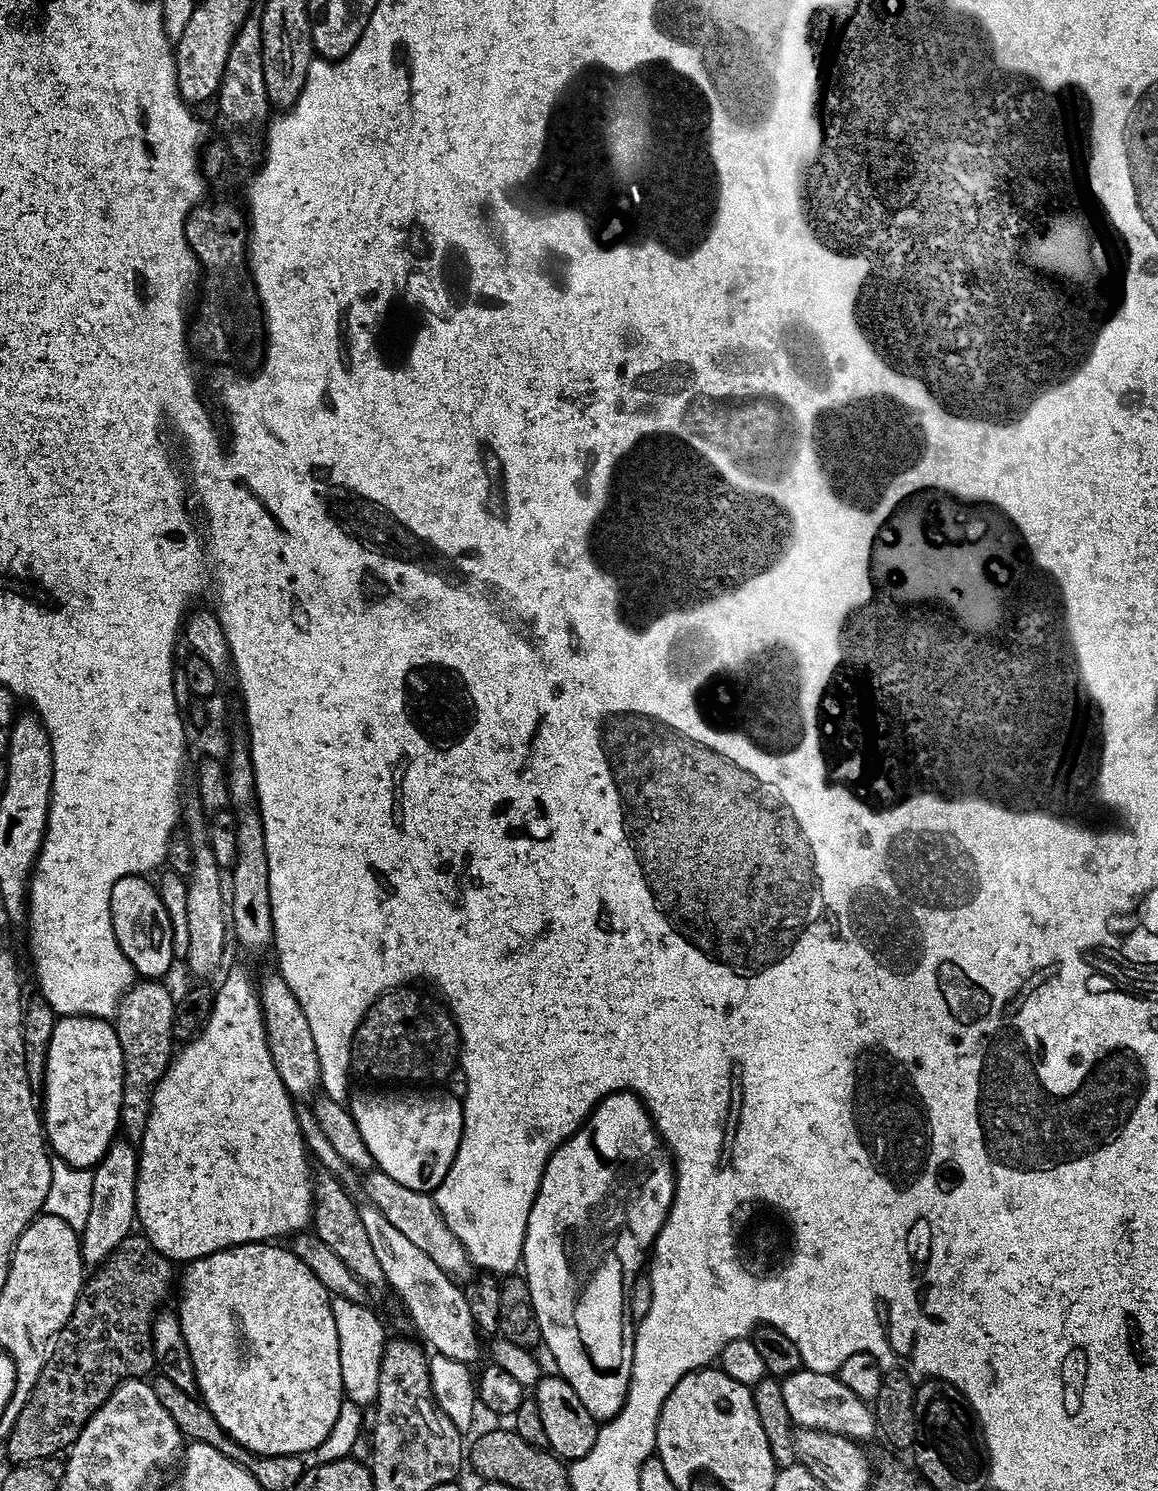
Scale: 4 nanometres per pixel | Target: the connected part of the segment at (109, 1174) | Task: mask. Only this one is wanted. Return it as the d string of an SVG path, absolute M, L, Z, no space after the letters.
M117 1138L106 1150L106 1154L91 1169L90 1214L86 1226L79 1233L80 1253L85 1265L99 1266L107 1260L114 1249L125 1238L133 1235L136 1218L136 1165L138 1148L127 1138Z

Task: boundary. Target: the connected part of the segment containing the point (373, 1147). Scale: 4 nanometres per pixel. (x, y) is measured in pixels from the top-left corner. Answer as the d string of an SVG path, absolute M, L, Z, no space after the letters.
M356 1092L352 1101L347 1101L346 1107L351 1112L362 1141L373 1156L373 1162L379 1171L385 1172L410 1190L435 1193L458 1154L462 1138L464 1106L457 1097L447 1094L431 1096L428 1092Z

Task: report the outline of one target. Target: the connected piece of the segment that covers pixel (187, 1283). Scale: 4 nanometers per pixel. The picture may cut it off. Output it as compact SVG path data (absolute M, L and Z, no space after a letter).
M261 1242L258 1244L236 1244L232 1248L223 1248L209 1256L203 1256L191 1261L184 1272L184 1285L180 1288L180 1308L178 1315L182 1326L182 1338L186 1338L186 1346L190 1350L190 1358L194 1364L194 1374L200 1387L199 1399L210 1414L234 1438L250 1451L259 1456L300 1456L308 1452L315 1453L316 1447L330 1434L334 1421L345 1407L346 1399L342 1384L341 1363L338 1354L338 1326L334 1326L334 1310L332 1296L328 1288L318 1282L318 1278L297 1258L291 1247L279 1248L276 1242Z

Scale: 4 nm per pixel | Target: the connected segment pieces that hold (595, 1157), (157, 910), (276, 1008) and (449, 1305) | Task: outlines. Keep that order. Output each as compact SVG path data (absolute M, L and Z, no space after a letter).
M615 1092L604 1097L599 1104L593 1108L584 1121L583 1128L568 1137L550 1154L550 1158L544 1167L542 1182L538 1186L538 1194L530 1206L530 1214L526 1222L526 1238L524 1239L524 1255L522 1257L522 1272L526 1277L530 1298L537 1324L541 1330L543 1347L548 1347L552 1360L556 1363L555 1371L570 1386L574 1386L574 1394L582 1398L582 1406L590 1410L590 1414L597 1422L607 1422L620 1413L624 1405L624 1399L628 1393L628 1383L632 1373L632 1359L634 1358L634 1320L628 1317L628 1300L624 1297L624 1283L627 1282L628 1267L635 1260L645 1259L646 1253L651 1249L656 1240L672 1205L672 1195L676 1192L676 1177L674 1175L674 1164L662 1143L660 1134L652 1122L652 1116L643 1102L632 1092Z
M147 875L127 876L114 882L114 890L110 890L110 918L112 919L112 938L118 942L122 954L132 963L133 973L137 977L150 980L164 978L174 959L172 955L172 927L170 916L166 914L166 906L162 906L159 887L148 881Z
M272 970L269 976L262 977L260 984L258 980L258 997L260 1010L264 1016L270 1058L274 1062L274 1070L278 1070L278 1078L282 1078L293 1101L311 1101L314 1096L312 1088L321 1087L322 1081L318 1050L314 1046L314 1038L310 1038L310 1022L306 1014L302 1014L302 1006L276 970Z
M364 1202L357 1209L374 1251L374 1258L378 1259L382 1268L385 1283L389 1283L398 1294L419 1334L437 1355L467 1364L474 1363L480 1352L480 1328L470 1313L470 1304L466 1302L463 1287L391 1225L373 1204Z

